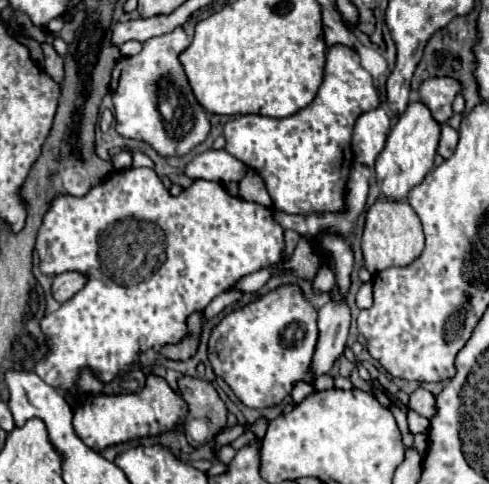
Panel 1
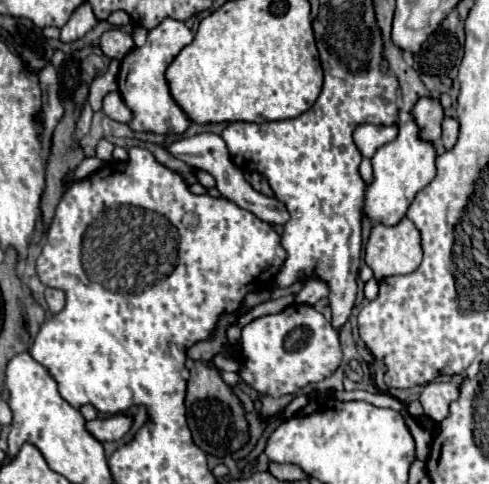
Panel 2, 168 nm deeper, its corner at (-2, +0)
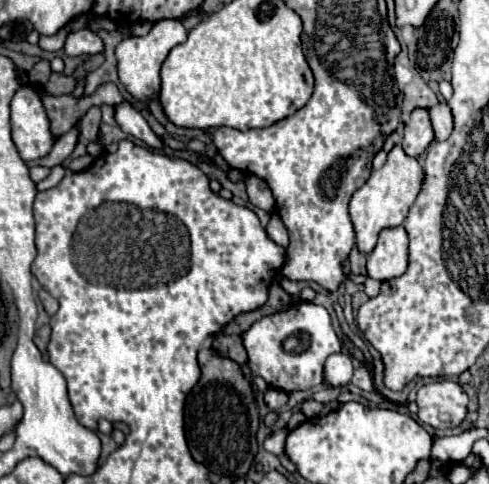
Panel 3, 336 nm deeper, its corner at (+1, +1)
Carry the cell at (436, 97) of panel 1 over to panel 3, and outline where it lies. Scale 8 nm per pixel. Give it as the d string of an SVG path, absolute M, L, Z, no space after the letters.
M415 109L411 113L411 121L405 123L405 137L403 137L403 151L411 157L421 157L429 143L433 141L433 129L429 121L427 109Z

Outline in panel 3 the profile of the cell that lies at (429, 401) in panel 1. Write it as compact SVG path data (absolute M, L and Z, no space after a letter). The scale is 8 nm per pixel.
M433 381L417 391L417 417L433 429L459 427L467 415L467 403L469 397L457 381Z

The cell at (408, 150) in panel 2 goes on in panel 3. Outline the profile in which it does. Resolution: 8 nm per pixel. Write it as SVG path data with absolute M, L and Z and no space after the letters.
M393 147L393 151L387 157L387 163L379 169L373 171L371 177L365 181L363 187L359 187L349 203L349 215L355 227L355 239L357 239L357 249L359 253L371 253L377 235L381 229L387 227L399 227L405 217L409 207L413 205L423 181L423 167L417 159L405 155L401 147Z

